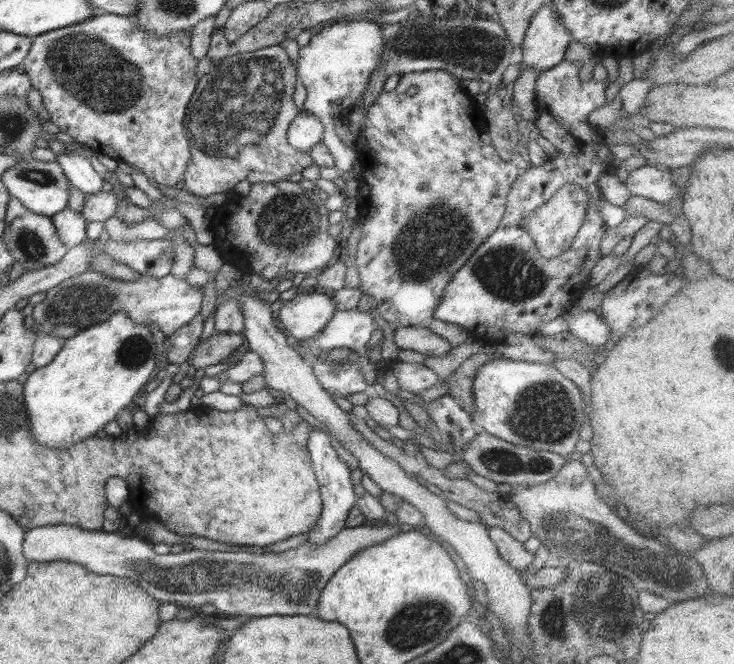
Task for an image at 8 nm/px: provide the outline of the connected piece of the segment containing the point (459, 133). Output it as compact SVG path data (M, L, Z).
M427 70L401 75L394 90L387 93L380 92L379 97L373 101L373 105L367 109L364 122L356 144L360 165L358 196L356 199L359 221L362 222L360 239L354 254L354 265L360 280L358 288L364 294L372 296L375 300L374 307L379 311L381 318L386 320L391 327L403 328L411 325L421 325L425 318L432 316L437 303L441 301L442 290L453 276L453 273L469 258L469 254L497 228L498 222L505 211L508 190L517 174L523 173L529 164L521 150L514 150L507 161L498 157L489 139L483 112L477 107L475 97L461 89L457 80L447 72L443 72L443 70Z

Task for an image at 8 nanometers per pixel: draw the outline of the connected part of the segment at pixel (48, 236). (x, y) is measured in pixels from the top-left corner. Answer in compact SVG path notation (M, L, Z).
M11 196L7 202L1 239L11 258L23 266L25 273L54 265L67 250L58 239L53 223L50 222L50 218L32 214L13 198L13 196Z

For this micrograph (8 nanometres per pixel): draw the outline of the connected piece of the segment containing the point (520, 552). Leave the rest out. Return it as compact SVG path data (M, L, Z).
M486 527L487 536L497 548L499 557L515 570L525 570L534 556L525 551L523 544L511 538L504 530L497 527Z

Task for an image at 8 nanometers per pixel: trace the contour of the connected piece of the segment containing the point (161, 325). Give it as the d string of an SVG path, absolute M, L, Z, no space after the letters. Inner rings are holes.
M87 269L85 272L65 279L46 290L43 300L35 303L32 309L33 327L37 329L37 334L49 334L65 340L81 330L107 320L116 312L122 312L135 324L140 324L148 329L152 324L155 324L159 332L168 338L180 326L192 320L194 314L200 310L201 301L201 288L196 289L188 285L185 280L173 277L170 272L161 278L141 275L138 279L133 279L132 281L122 281L121 279L109 278L100 272Z

